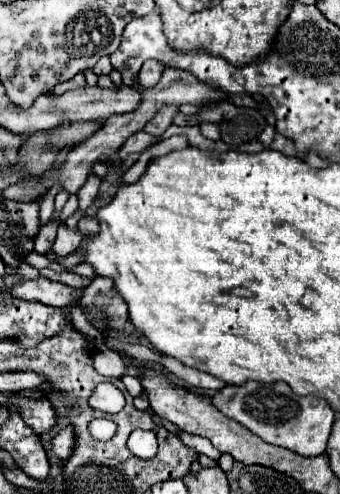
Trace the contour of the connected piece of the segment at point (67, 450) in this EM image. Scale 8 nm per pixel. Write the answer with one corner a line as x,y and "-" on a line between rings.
68,426
66,430
62,430
54,440
52,440
52,450
58,458
68,460
74,452
74,444
76,444
76,432
72,426

